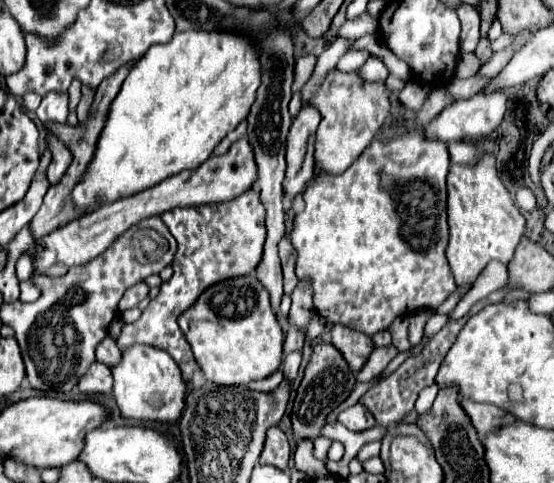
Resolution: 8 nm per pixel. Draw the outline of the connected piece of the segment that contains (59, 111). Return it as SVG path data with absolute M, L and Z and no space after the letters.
M45 94L39 108L37 118L41 122L65 122L69 116L69 94Z

